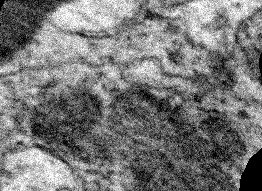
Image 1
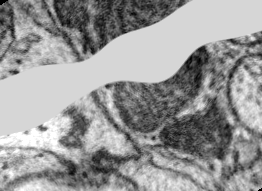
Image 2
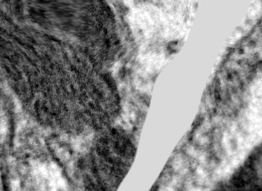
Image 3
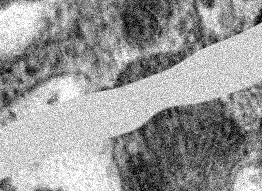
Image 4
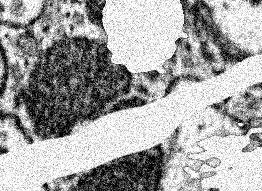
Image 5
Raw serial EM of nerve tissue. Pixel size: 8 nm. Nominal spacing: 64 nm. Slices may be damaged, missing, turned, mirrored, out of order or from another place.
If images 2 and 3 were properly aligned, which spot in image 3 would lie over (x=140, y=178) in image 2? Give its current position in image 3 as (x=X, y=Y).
(x=204, y=154)

